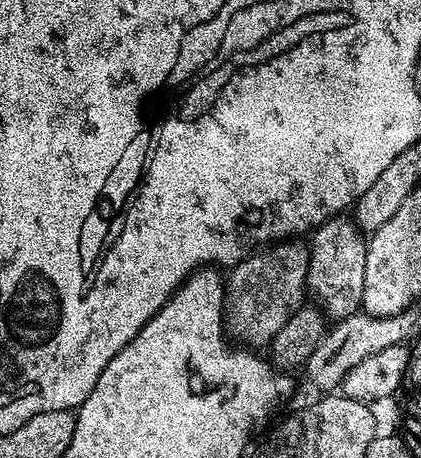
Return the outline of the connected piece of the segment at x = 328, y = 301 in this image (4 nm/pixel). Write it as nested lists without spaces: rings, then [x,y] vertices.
[[[336,216],[316,226],[310,238],[307,294],[315,297],[314,305],[331,320],[360,313],[365,292],[365,256],[368,244],[363,231],[350,217]]]

